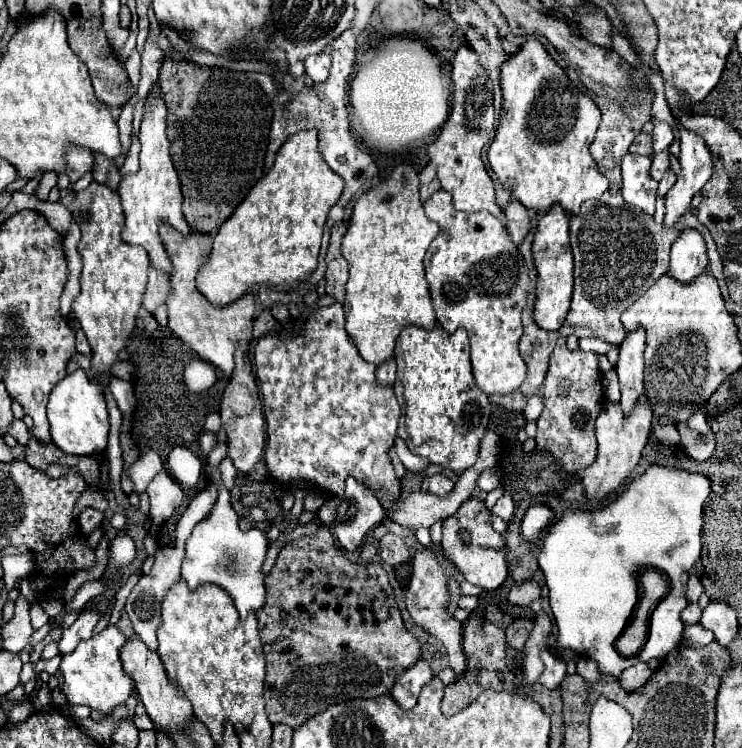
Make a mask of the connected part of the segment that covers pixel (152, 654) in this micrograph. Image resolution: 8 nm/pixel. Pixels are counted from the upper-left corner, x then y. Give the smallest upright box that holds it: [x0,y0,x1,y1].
[120,633,192,731]

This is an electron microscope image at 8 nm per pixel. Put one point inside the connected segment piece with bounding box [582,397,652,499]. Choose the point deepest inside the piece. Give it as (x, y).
(621, 438)

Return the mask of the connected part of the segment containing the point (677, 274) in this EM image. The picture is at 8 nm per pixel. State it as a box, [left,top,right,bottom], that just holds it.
[670,229,708,283]

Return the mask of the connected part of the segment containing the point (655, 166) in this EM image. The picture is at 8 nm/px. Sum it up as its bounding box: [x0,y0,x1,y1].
[650,151,670,181]

